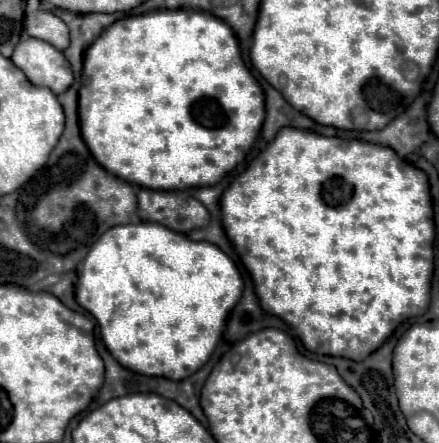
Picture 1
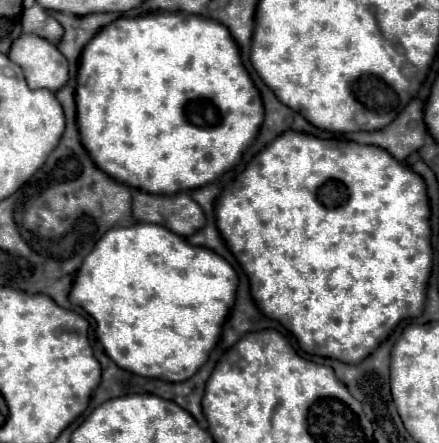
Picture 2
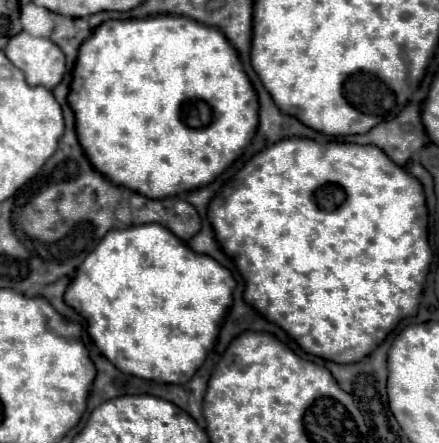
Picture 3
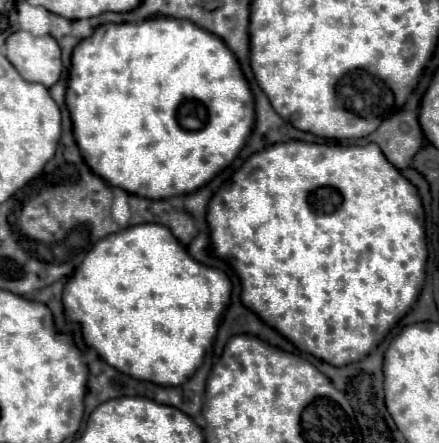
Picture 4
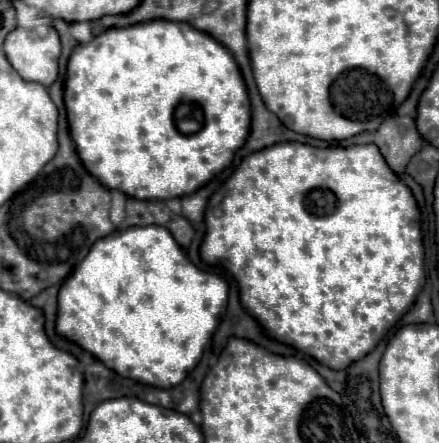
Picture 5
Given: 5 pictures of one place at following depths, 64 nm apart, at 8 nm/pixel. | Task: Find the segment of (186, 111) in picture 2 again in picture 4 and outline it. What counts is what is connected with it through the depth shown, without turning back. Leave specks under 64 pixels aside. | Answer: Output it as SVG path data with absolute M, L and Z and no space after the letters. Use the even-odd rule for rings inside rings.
M168 16L148 18L142 22L122 22L122 24L102 24L94 30L90 38L84 38L72 54L72 72L70 72L70 86L66 92L66 106L70 110L74 122L74 138L82 150L86 164L92 168L94 174L102 176L108 184L124 188L130 194L150 198L150 200L164 200L172 196L182 196L198 190L200 186L208 184L220 170L224 170L244 148L248 136L254 128L254 96L250 86L240 70L240 64L234 52L212 32L204 32L204 28L192 24L190 20L176 20Z

